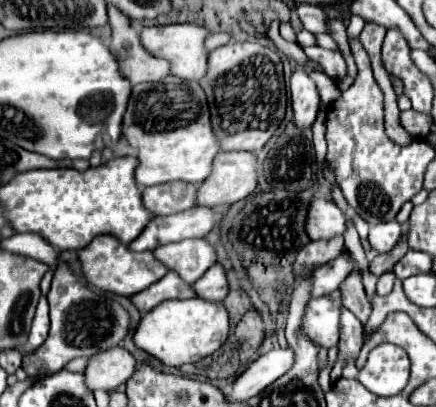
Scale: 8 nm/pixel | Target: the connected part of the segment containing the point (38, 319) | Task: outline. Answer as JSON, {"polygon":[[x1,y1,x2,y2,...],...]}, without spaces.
{"polygon":[[40,297,36,317,34,317,34,323,32,323,32,331,30,331,28,343,24,345,26,353,34,351,38,345,44,343,44,339,48,335,48,325,50,325,50,321,48,321,48,301,46,301,46,297]]}

